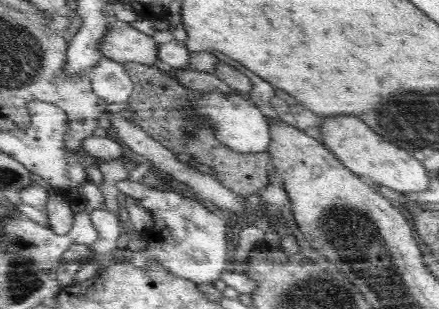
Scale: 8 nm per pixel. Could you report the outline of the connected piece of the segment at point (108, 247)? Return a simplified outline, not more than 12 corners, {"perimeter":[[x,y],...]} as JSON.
{"perimeter":[[94,209],[90,220],[99,240],[90,254],[81,258],[88,264],[92,255],[112,253],[124,223],[115,209]]}

